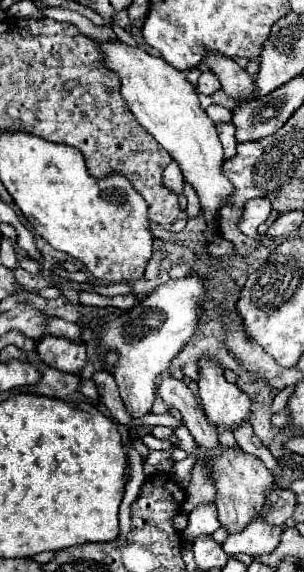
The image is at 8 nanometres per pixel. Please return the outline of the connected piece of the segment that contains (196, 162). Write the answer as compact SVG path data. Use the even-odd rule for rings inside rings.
M110 41L110 43L102 43L102 53L104 53L104 63L116 71L120 75L122 81L122 97L128 103L130 111L134 113L134 117L138 119L138 123L172 155L172 159L180 165L184 181L196 191L198 199L200 199L200 209L204 213L206 225L210 229L214 229L214 225L220 219L220 209L228 203L228 197L234 193L232 183L228 181L228 177L224 175L224 151L222 151L222 143L218 139L216 133L216 125L214 121L206 115L206 111L200 107L198 95L194 91L194 85L186 81L184 73L174 71L174 67L168 67L168 63L164 63L164 59L160 57L152 57L148 55L144 49L140 47L128 47L122 41Z

